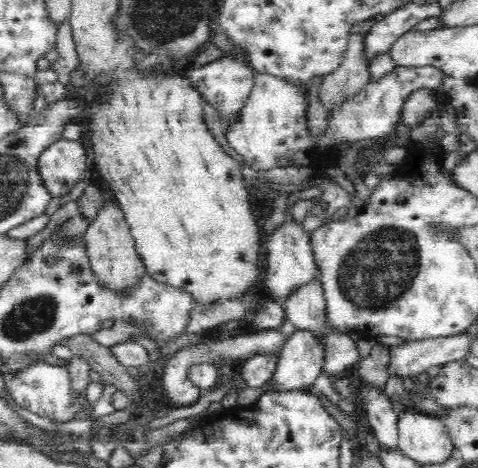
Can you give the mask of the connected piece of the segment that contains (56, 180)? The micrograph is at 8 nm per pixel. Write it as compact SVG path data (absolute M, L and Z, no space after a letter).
M62 138L38 155L37 171L51 198L68 194L79 180L84 179L87 158L80 140Z

